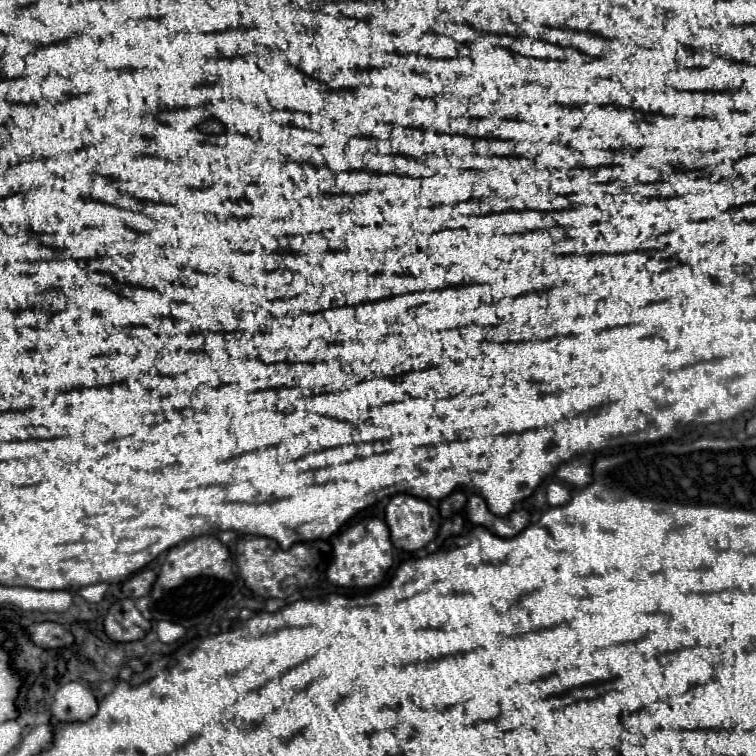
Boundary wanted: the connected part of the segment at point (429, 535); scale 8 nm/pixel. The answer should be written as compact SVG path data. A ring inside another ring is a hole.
M395 494L385 508L385 522L391 530L393 546L405 552L425 548L439 530L439 510L427 500Z

